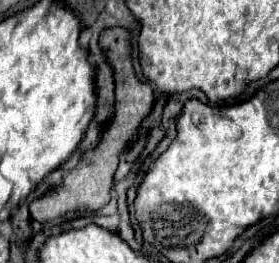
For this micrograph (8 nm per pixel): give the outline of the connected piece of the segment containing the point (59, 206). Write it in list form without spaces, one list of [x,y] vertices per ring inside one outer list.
[[[111,28],[111,30],[105,30],[101,34],[101,46],[107,54],[107,60],[111,62],[111,66],[115,70],[115,96],[117,96],[115,108],[117,108],[117,114],[109,122],[109,126],[105,128],[97,148],[85,152],[85,156],[79,160],[75,170],[65,174],[61,190],[51,190],[43,198],[35,200],[29,206],[33,220],[47,222],[47,220],[53,220],[57,216],[63,216],[67,210],[73,210],[73,208],[99,210],[111,200],[113,176],[115,176],[115,170],[119,164],[119,156],[121,156],[121,152],[125,152],[129,148],[129,144],[133,140],[137,140],[141,122],[153,112],[153,102],[155,102],[151,86],[141,82],[133,70],[131,40],[133,40],[133,32],[125,30],[125,28]]]

